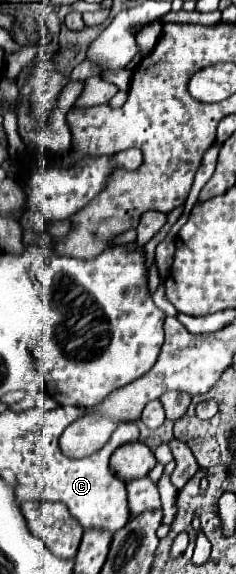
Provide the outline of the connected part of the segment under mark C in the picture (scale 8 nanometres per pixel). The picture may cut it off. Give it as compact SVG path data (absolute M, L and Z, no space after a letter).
M59 407L47 411L43 417L43 425L35 435L31 451L23 453L23 471L31 477L27 487L21 487L17 493L19 501L23 499L43 499L43 501L59 501L65 503L71 515L83 525L83 529L121 529L129 519L131 511L127 505L127 491L125 483L109 471L109 457L111 453L121 447L123 443L133 443L139 439L139 429L135 423L119 423L113 431L107 445L83 459L65 457L59 449L59 435L65 431L67 425L89 413L87 407Z

